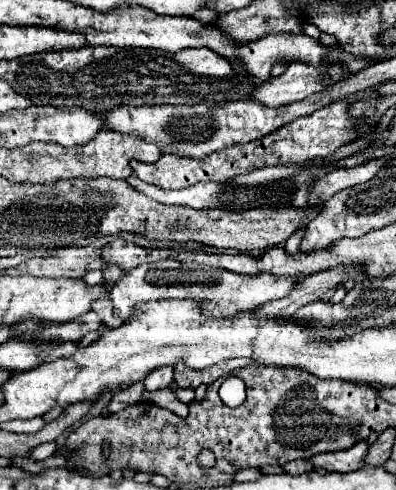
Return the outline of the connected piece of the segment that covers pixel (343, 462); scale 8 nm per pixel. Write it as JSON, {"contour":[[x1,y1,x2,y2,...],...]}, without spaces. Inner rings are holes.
{"contour":[[361,441,347,451,335,451,335,453,321,453,311,457,309,461,315,465,315,469,325,469,325,471,339,471,339,473,349,473,357,471,365,465,365,451,369,451,369,443]]}

